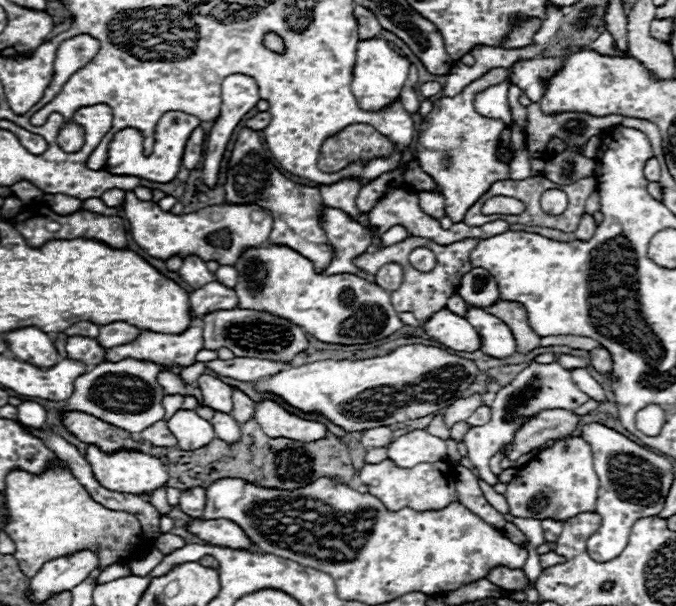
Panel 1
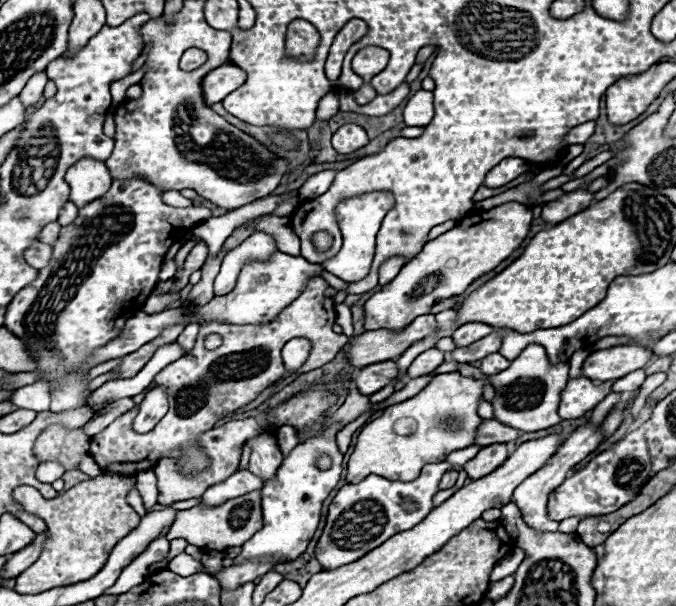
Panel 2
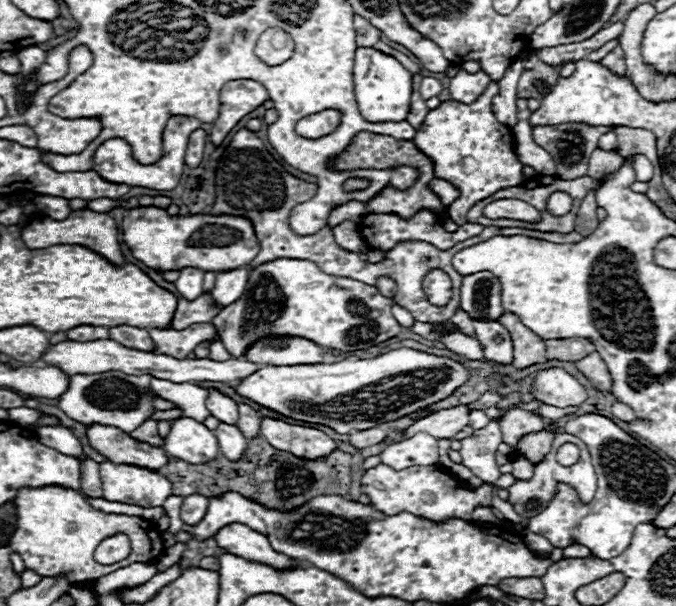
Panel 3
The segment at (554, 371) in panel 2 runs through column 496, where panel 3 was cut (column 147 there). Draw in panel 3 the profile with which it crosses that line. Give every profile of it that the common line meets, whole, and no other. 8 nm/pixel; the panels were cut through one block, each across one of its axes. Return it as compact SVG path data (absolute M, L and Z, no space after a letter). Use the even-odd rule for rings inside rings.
M108 370L100 374L76 374L70 380L70 388L58 400L58 408L72 420L82 424L110 424L122 432L132 432L138 424L146 422L154 414L152 398L156 396L150 388L150 374L130 376L124 372Z

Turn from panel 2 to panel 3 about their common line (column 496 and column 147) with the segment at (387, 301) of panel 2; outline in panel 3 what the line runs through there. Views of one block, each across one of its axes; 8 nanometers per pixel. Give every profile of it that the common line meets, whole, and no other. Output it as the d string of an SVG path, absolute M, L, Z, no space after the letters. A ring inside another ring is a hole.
M136 206L124 212L122 234L132 254L154 270L182 270L188 266L204 272L234 270L248 266L260 252L252 222L244 216L230 214L170 216L164 208Z

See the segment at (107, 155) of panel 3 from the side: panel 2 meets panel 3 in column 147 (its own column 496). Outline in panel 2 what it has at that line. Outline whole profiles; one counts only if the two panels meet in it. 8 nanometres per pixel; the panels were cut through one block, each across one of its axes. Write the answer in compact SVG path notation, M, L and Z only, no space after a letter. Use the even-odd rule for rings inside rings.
M508 156L504 158L498 166L494 166L488 174L486 174L486 180L484 180L484 186L488 188L500 188L504 184L508 184L510 180L518 178L522 172L526 172L530 168L530 164L522 158L516 158L516 156Z

